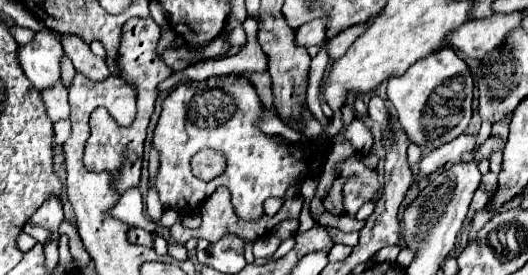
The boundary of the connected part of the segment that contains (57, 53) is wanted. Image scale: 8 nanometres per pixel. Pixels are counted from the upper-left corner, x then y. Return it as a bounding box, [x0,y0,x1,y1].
[17,29,61,91]

